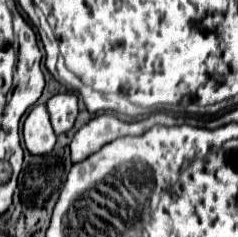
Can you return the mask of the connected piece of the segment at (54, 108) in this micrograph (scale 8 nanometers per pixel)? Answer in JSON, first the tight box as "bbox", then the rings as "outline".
{"bbox":[47,94,79,134],"outline":[[[57,94],[47,102],[47,110],[51,114],[51,124],[55,134],[65,134],[73,128],[75,118],[79,114],[77,96],[75,94]]]}

